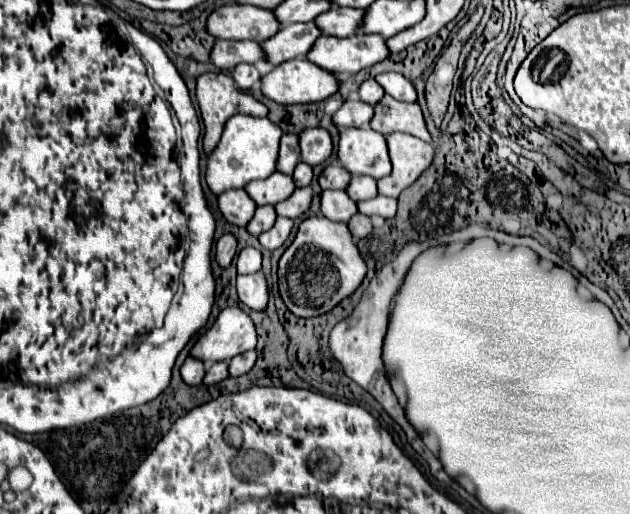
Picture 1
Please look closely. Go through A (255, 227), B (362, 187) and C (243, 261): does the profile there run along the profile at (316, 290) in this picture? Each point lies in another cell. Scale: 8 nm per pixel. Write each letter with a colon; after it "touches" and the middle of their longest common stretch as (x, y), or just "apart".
A: apart
B: apart
C: apart

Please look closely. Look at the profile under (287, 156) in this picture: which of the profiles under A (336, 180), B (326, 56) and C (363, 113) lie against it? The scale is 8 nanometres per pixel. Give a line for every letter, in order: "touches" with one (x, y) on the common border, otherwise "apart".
A: apart
B: apart
C: apart

